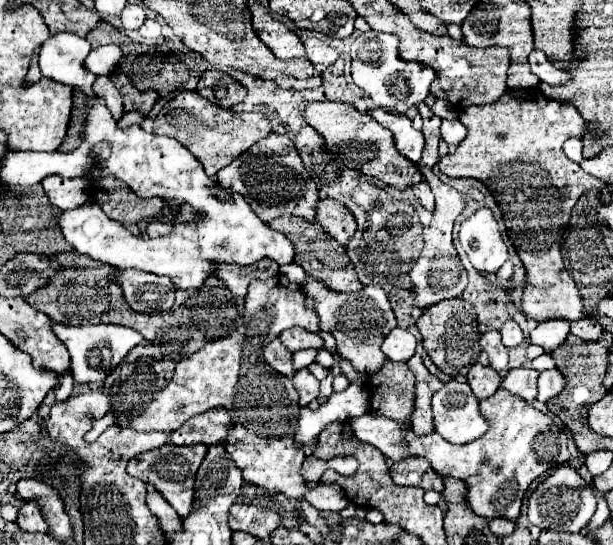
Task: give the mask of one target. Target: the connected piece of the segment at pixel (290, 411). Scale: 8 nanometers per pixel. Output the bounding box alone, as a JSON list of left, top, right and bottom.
[131,274,349,512]

